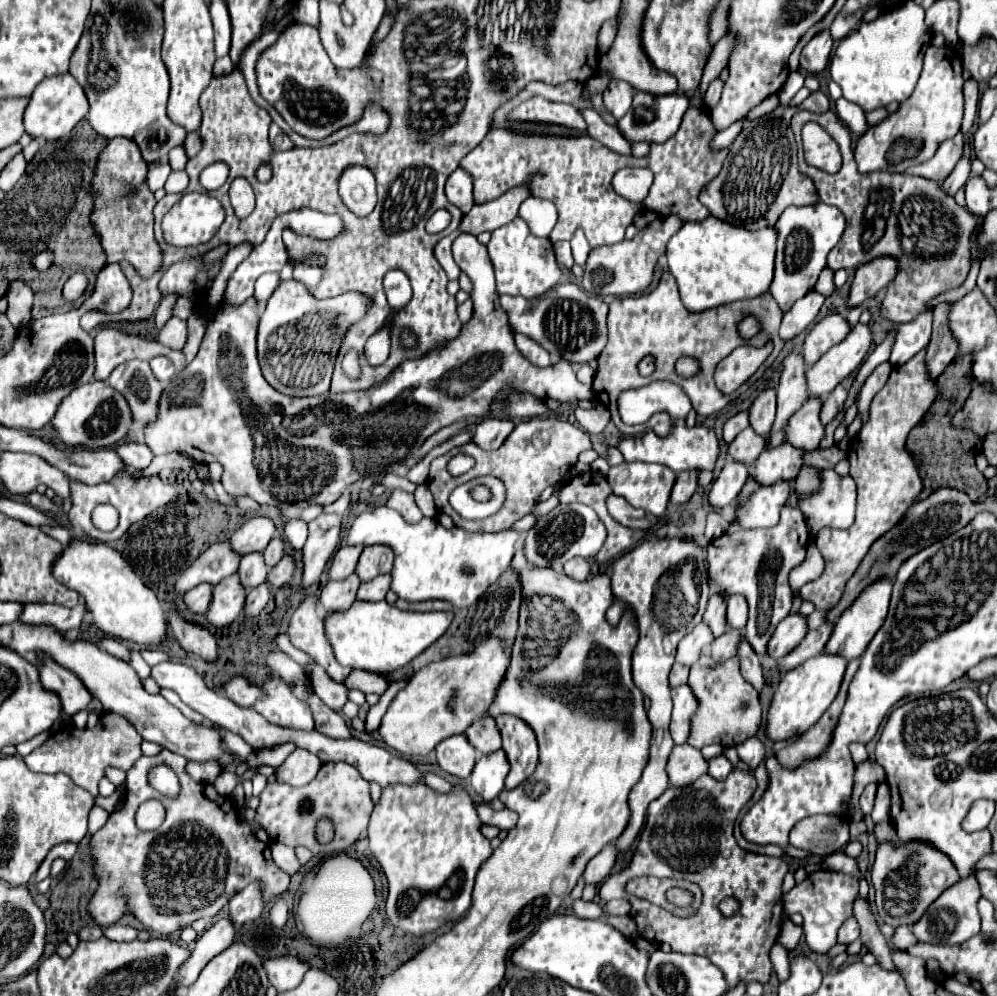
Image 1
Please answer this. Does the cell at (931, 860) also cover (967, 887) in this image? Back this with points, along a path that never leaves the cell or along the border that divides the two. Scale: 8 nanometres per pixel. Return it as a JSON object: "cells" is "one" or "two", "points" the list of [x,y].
{"cells":"two","points":[[911,927],[914,927],[914,924],[919,922],[922,916],[925,916],[932,902],[935,902],[946,888],[958,882],[961,878]]}

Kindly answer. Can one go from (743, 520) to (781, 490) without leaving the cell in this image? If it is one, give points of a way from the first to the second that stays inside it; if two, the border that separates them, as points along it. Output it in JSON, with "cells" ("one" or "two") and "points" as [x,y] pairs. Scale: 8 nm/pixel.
{"cells":"one","points":[[763,520]]}

